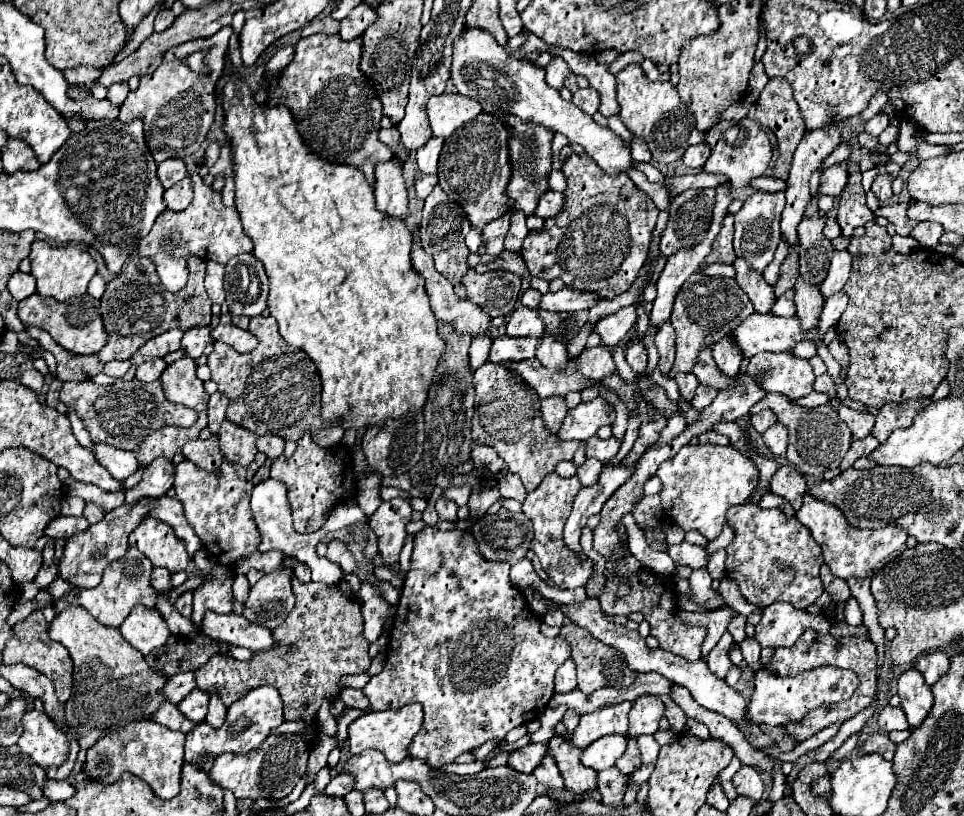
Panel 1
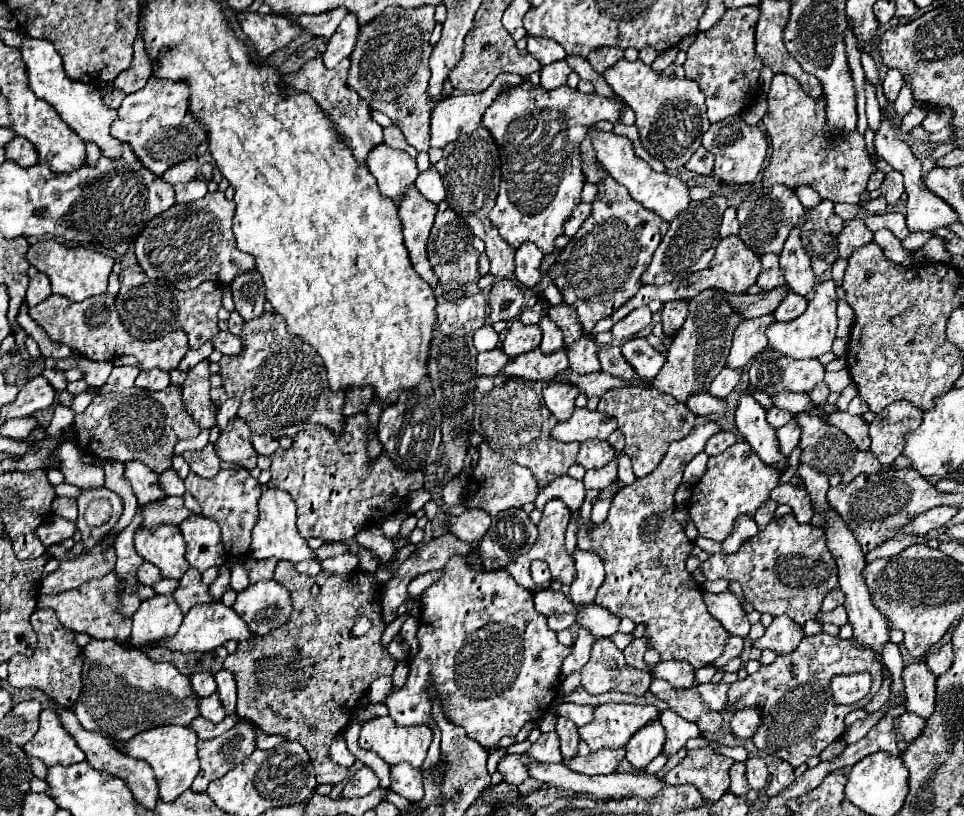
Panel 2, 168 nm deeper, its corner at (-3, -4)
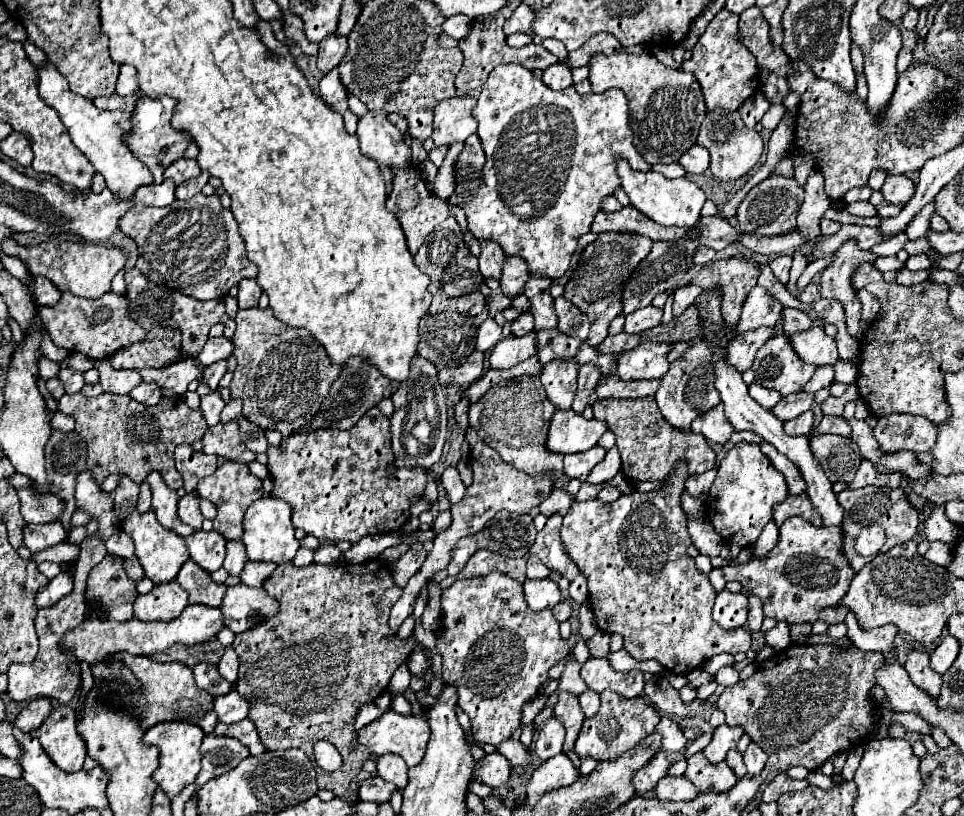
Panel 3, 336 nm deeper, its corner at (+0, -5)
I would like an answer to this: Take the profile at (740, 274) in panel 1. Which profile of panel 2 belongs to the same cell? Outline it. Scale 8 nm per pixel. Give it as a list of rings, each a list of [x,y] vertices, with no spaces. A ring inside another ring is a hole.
[[[768,254],[768,256],[762,256],[762,274],[760,274],[760,280],[758,280],[758,286],[762,286],[764,290],[772,290],[780,284],[784,284],[784,274],[780,270],[780,264],[778,264],[778,256],[776,254]]]

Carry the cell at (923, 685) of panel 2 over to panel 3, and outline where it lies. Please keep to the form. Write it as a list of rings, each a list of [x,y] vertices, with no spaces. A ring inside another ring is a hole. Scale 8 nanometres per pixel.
[[[911,651],[905,661],[905,671],[919,689],[937,699],[941,691],[941,675],[929,667],[929,655],[925,651]]]

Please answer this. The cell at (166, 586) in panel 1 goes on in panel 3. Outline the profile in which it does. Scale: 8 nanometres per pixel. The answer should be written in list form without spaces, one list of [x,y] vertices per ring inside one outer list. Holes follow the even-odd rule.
[[[137,557],[125,559],[123,567],[125,567],[125,573],[127,573],[127,575],[129,575],[133,581],[139,581],[139,579],[143,579],[143,577],[145,577],[143,567],[141,567],[141,563],[139,563],[139,559],[137,559]]]

